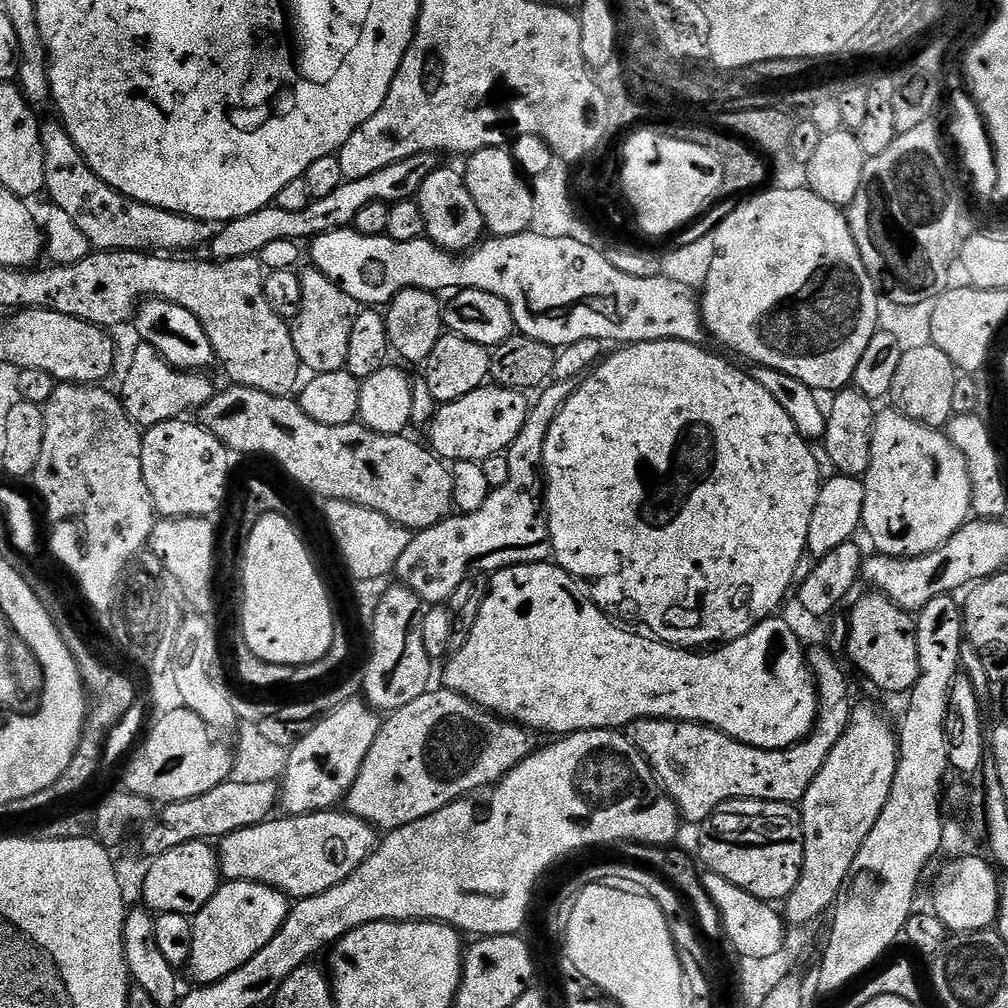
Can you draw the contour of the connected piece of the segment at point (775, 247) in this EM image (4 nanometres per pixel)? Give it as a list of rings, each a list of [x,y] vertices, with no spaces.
[[[775,186],[769,187],[767,190],[757,191],[755,194],[749,195],[747,199],[743,202],[745,204],[740,204],[724,221],[717,223],[714,228],[714,235],[711,237],[710,243],[716,250],[713,256],[713,261],[711,265],[703,273],[704,276],[704,292],[700,296],[700,312],[704,316],[704,326],[708,330],[709,337],[714,341],[717,340],[724,348],[729,348],[732,352],[737,352],[740,356],[745,356],[748,359],[747,363],[749,365],[761,364],[762,366],[770,366],[770,370],[782,370],[782,374],[790,374],[790,378],[798,378],[798,382],[806,382],[806,386],[816,389],[817,393],[825,394],[835,394],[842,388],[849,387],[855,381],[856,371],[858,370],[858,362],[862,362],[862,354],[866,354],[866,346],[870,346],[870,342],[874,338],[874,334],[881,327],[880,324],[880,300],[882,304],[882,296],[878,291],[878,285],[875,280],[873,280],[872,275],[866,270],[866,266],[862,262],[862,254],[858,250],[858,246],[854,242],[854,234],[850,230],[848,225],[848,217],[837,205],[826,202],[826,198],[818,198],[818,194],[814,194],[812,189],[799,188],[798,190],[782,190]]]

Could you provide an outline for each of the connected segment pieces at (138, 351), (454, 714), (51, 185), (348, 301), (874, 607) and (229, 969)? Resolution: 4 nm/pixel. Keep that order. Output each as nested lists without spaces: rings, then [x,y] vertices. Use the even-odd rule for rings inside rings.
[[[143,342],[137,345],[128,364],[128,373],[124,376],[124,385],[118,388],[118,395],[128,417],[141,429],[147,430],[167,420],[187,417],[216,396],[218,385],[208,377],[207,371],[183,372],[181,368],[166,362],[154,346]]]
[[[437,688],[437,692],[429,690],[414,698],[410,706],[402,706],[381,723],[378,738],[374,738],[374,746],[370,746],[370,754],[366,754],[366,762],[362,762],[362,770],[358,770],[358,778],[348,791],[347,811],[377,830],[418,822],[418,818],[442,810],[450,802],[491,788],[538,747],[537,737],[523,724],[496,716],[448,688]]]
[[[59,119],[44,120],[40,125],[40,141],[44,151],[44,192],[58,210],[74,221],[74,226],[86,234],[97,252],[139,252],[155,250],[160,254],[188,254],[191,248],[209,245],[218,231],[211,220],[195,220],[193,216],[179,216],[137,200],[130,200],[114,189],[86,162],[74,138]]]
[[[308,266],[300,272],[300,281],[302,282],[302,306],[298,310],[296,319],[291,325],[292,337],[294,338],[294,350],[298,354],[301,365],[309,373],[333,372],[339,368],[344,368],[346,354],[349,349],[350,332],[354,327],[358,305],[346,290],[342,290],[326,274],[319,272],[315,266]]]
[[[871,595],[862,597],[852,608],[852,617],[846,627],[848,656],[874,687],[884,692],[911,693],[920,676],[915,619],[890,598]]]
[[[249,880],[221,883],[214,898],[210,898],[192,920],[194,950],[190,950],[186,968],[192,971],[195,983],[200,986],[213,984],[226,978],[226,974],[234,974],[238,966],[246,966],[246,962],[278,934],[282,922],[286,922],[289,907],[289,897],[277,888]]]

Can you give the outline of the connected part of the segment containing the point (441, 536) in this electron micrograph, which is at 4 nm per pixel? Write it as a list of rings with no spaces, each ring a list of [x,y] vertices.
[[[553,379],[539,393],[541,396],[528,409],[526,426],[522,426],[518,438],[508,447],[510,478],[506,478],[503,486],[492,489],[482,510],[449,515],[448,519],[419,529],[413,535],[394,572],[400,575],[399,583],[414,590],[425,605],[440,606],[451,600],[456,587],[470,574],[491,574],[499,568],[519,564],[542,564],[552,556],[548,513],[544,507],[545,485],[536,481],[536,472],[538,476],[548,428],[576,386],[576,380]]]

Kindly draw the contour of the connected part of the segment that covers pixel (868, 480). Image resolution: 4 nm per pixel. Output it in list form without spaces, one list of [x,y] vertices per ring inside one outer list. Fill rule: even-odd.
[[[895,410],[881,411],[876,418],[870,466],[864,475],[866,498],[862,506],[862,532],[872,539],[881,556],[918,558],[938,550],[963,524],[968,523],[972,511],[972,483],[966,458],[950,443],[943,431],[928,428],[924,424],[906,418]]]

